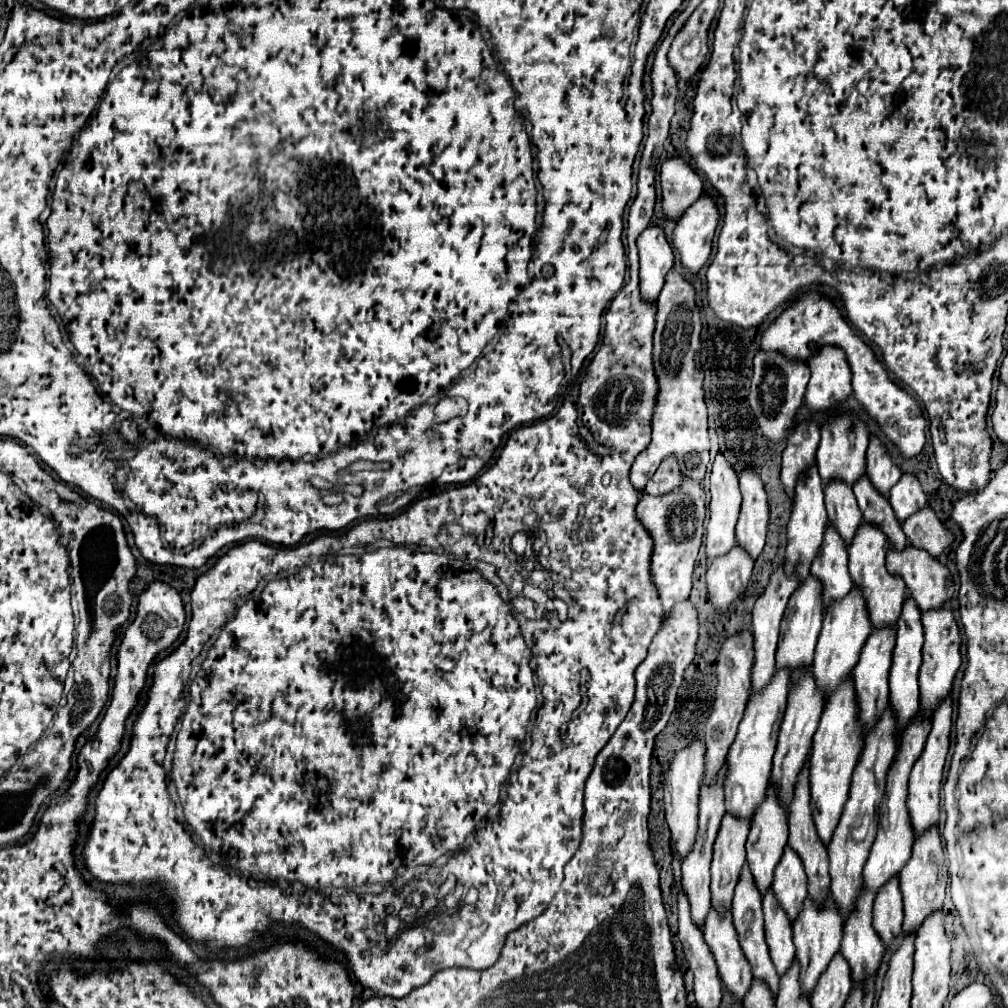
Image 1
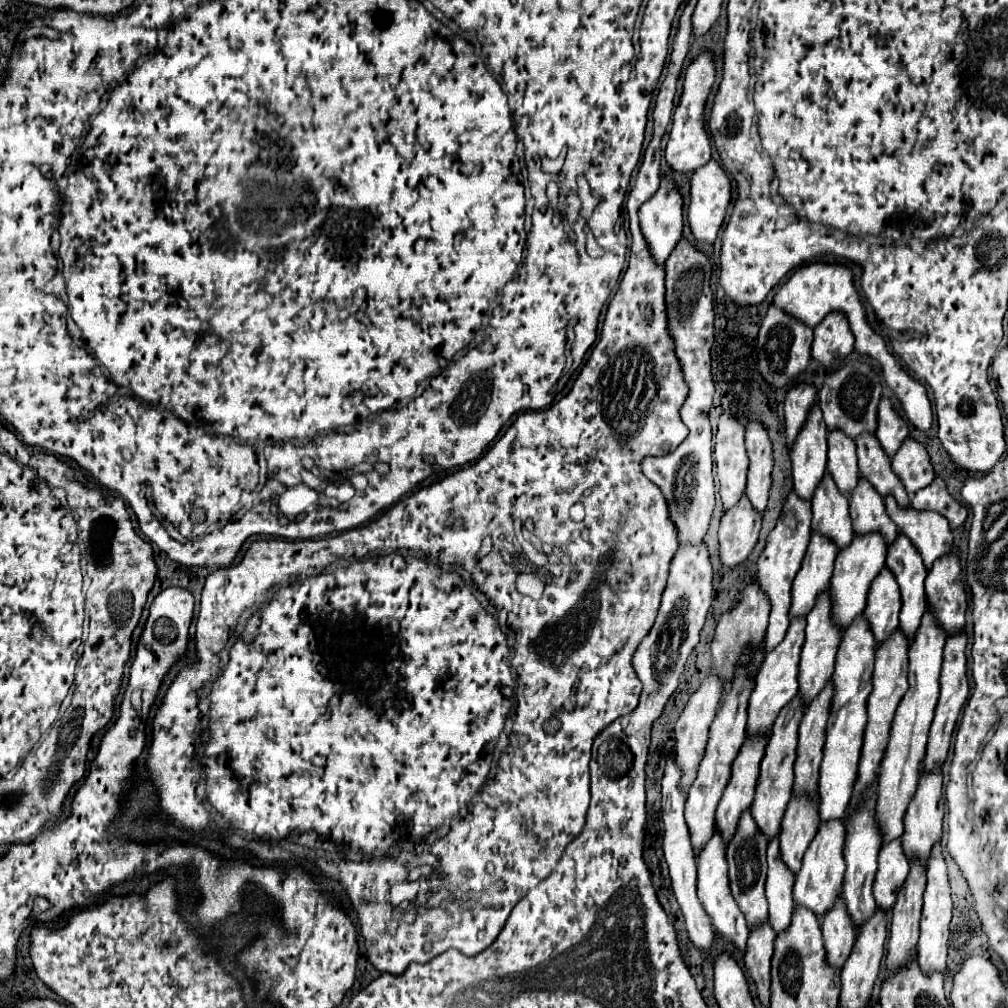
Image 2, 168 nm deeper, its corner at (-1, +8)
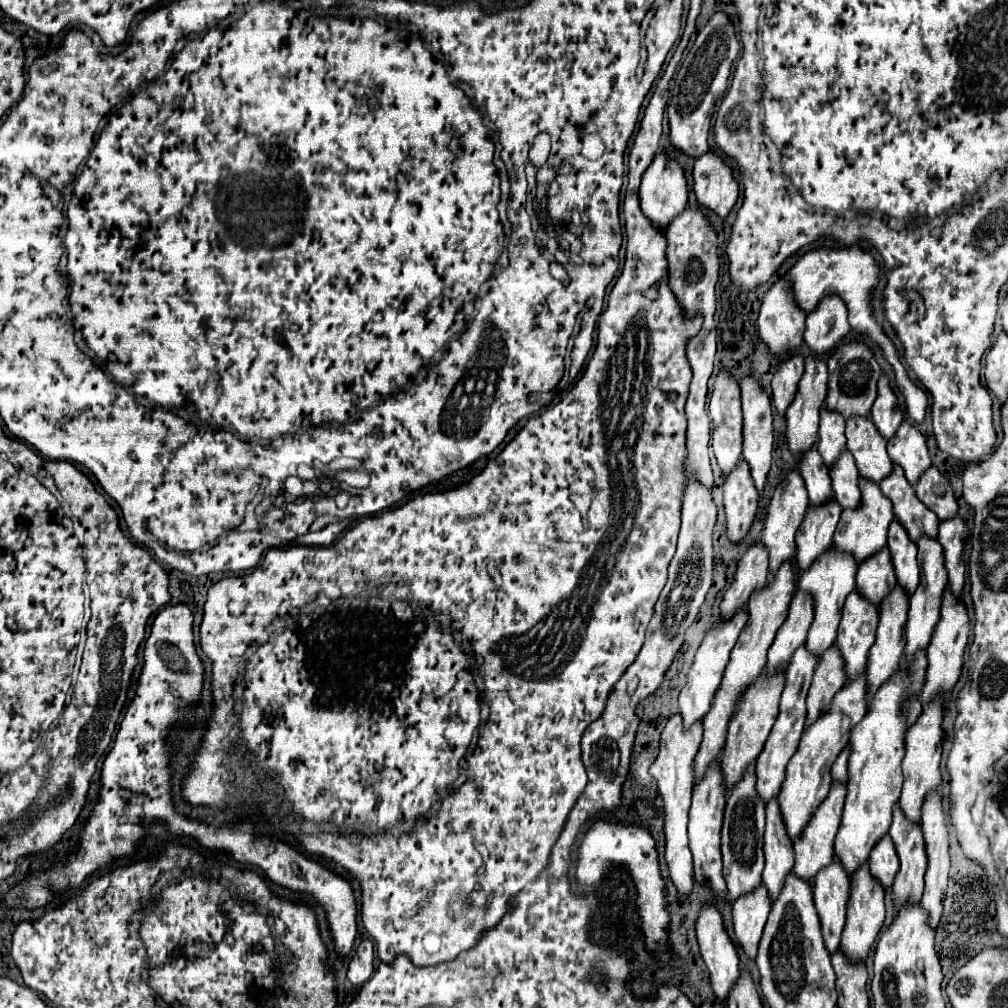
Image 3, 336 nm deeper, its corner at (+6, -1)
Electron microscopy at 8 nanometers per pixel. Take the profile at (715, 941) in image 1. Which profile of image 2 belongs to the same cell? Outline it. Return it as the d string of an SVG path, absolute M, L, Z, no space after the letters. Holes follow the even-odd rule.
M717 828L713 832L709 844L705 844L705 848L701 848L701 852L697 854L697 894L699 894L699 900L705 908L705 912L711 916L711 922L713 922L715 930L725 940L733 942L739 950L745 950L749 928L745 924L745 916L741 916L741 910L737 908L737 902L733 900L731 890L729 890L725 844L721 844L721 836L717 836Z

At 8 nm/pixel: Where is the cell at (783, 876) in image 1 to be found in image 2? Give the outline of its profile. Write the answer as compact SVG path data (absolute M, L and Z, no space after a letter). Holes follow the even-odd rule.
M791 796L781 824L781 858L791 872L799 872L803 854L819 826L817 796Z

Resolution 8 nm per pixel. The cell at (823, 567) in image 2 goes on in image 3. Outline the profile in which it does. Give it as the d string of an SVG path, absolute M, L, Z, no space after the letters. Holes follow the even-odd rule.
M838 503L830 505L830 509L818 509L818 513L808 509L806 521L802 523L802 529L798 529L796 537L796 561L802 571L810 569L812 563L830 549L840 513L842 509L838 509Z

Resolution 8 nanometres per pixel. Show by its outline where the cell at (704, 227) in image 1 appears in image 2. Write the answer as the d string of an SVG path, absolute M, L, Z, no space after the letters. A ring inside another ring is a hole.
M709 160L705 164L705 168L699 168L697 172L693 172L693 178L691 178L691 202L689 202L687 214L689 214L691 232L695 234L695 238L699 242L707 242L707 244L715 242L717 232L719 232L719 228L721 228L721 224L725 220L729 202L731 202L731 180L715 160Z

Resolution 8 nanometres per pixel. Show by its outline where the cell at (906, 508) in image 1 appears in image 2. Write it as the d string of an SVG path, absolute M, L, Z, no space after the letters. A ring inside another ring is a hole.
M907 436L905 444L901 444L901 448L891 456L891 464L903 480L909 496L931 484L935 478L935 470L925 446L911 436Z

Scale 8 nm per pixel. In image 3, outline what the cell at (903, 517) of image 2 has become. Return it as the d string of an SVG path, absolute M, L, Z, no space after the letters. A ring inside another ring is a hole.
M894 465L894 473L882 481L880 489L892 501L894 519L906 529L914 543L918 543L922 535L938 537L938 517L914 497L914 487L910 487L898 465Z

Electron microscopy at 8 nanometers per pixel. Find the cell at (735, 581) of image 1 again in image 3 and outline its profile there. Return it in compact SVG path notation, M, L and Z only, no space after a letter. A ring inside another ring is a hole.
M746 461L738 463L738 469L730 473L724 481L724 511L726 511L726 537L730 543L740 543L748 535L758 507L758 493L754 489L754 481L750 481L750 471L746 469Z

